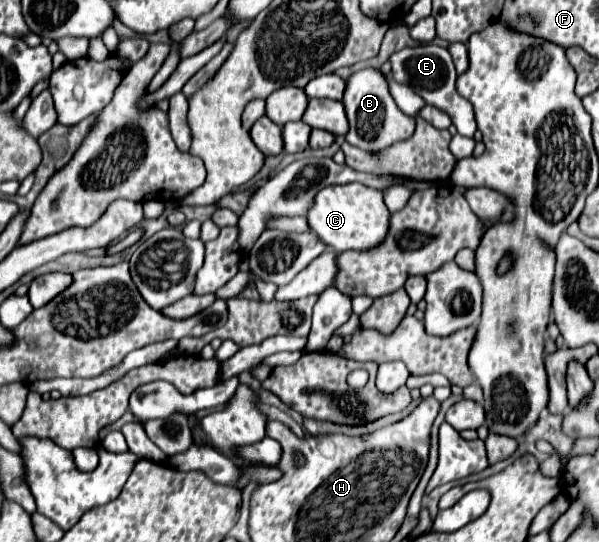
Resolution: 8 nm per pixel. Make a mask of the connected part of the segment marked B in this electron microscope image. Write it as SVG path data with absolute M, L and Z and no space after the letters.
M378 69L356 71L346 83L342 103L344 103L346 115L348 115L348 123L350 123L346 141L358 149L364 149L368 153L380 153L386 147L408 139L414 133L414 117L404 115L398 109L398 105L394 103L392 95L388 91L386 79Z

